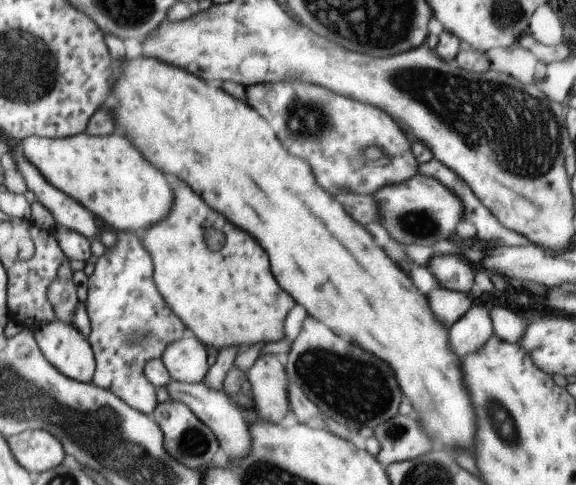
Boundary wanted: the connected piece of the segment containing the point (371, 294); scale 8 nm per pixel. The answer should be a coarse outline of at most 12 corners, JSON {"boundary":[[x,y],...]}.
{"boundary":[[146,55],[134,143],[396,371],[436,447],[478,417],[448,329],[246,101]]}

